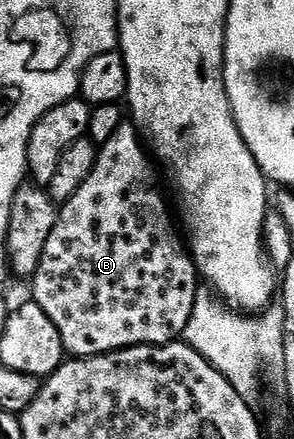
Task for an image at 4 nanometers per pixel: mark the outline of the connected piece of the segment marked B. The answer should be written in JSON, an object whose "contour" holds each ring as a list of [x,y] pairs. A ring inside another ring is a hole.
{"contour":[[[121,125],[117,128],[117,132],[113,132],[113,140],[99,147],[97,164],[93,164],[93,172],[89,172],[89,180],[85,180],[85,184],[81,184],[81,188],[73,192],[68,202],[58,207],[59,215],[53,224],[53,232],[49,232],[49,240],[45,240],[45,252],[41,252],[41,260],[37,264],[29,285],[35,293],[32,294],[33,301],[41,308],[41,312],[45,312],[45,316],[49,316],[49,320],[53,320],[57,332],[61,332],[61,344],[64,351],[71,358],[95,358],[99,354],[111,354],[115,350],[124,350],[130,346],[166,346],[168,342],[182,339],[185,324],[189,324],[195,295],[201,289],[201,275],[195,268],[195,259],[191,256],[180,227],[177,222],[177,227],[175,227],[175,222],[171,219],[171,210],[167,207],[167,198],[163,195],[162,188],[159,187],[159,178],[155,175],[154,165],[156,166],[156,163],[139,131],[134,125]]]}

